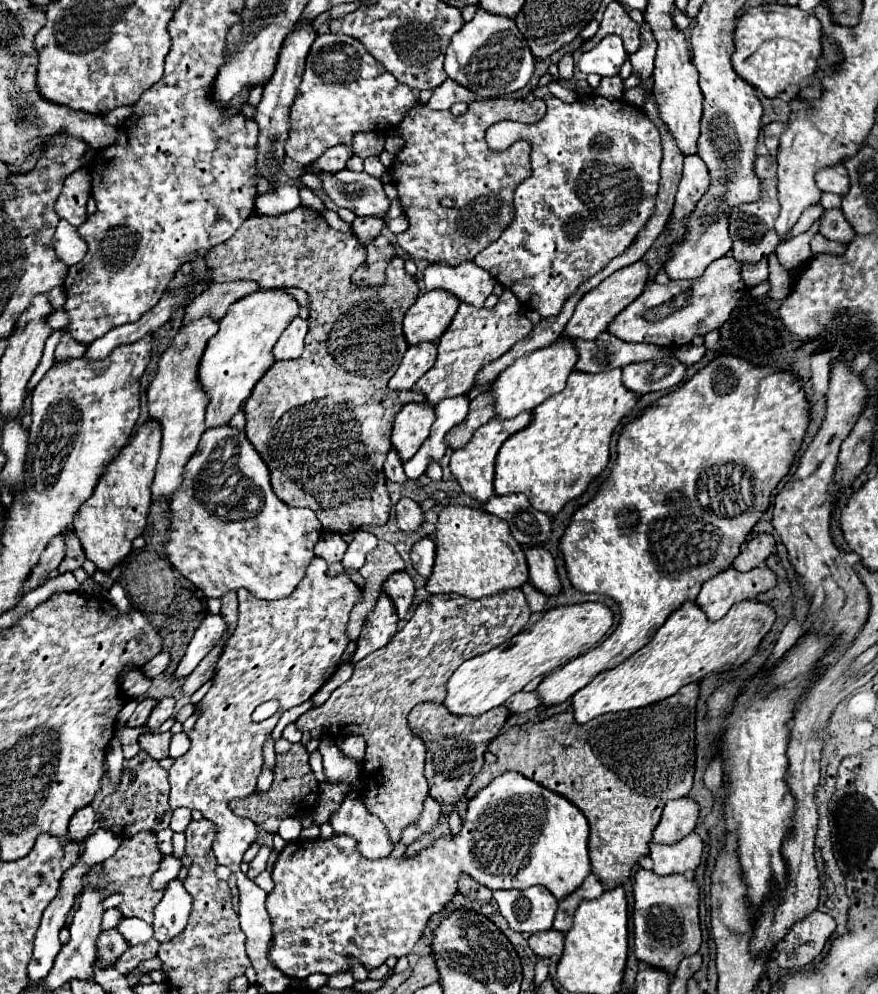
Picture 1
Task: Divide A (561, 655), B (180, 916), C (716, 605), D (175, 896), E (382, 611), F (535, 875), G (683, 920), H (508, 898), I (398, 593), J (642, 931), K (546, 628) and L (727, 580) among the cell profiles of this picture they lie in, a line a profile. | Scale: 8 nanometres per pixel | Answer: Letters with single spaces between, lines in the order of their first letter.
A K
B D
C L
E
F
G J
H
I

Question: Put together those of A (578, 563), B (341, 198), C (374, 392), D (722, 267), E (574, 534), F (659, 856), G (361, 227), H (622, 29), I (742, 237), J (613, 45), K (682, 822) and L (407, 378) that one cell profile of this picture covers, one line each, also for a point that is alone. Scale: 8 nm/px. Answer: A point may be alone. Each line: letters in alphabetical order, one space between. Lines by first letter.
A E
B
C
D
F
G
H
I
J
K
L

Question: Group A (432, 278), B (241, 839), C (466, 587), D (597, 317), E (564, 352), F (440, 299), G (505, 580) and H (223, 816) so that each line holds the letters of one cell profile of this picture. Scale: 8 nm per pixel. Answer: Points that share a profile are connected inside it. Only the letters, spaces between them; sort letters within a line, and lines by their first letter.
A
B H
C G
D
E
F

